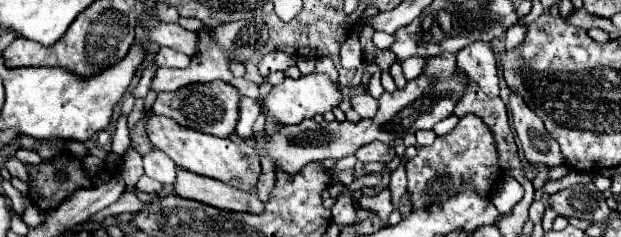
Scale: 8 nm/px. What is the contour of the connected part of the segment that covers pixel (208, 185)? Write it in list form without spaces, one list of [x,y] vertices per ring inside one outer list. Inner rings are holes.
[[[177,167],[177,177],[175,177],[173,187],[175,187],[175,193],[179,197],[195,199],[195,201],[219,207],[219,209],[247,211],[247,213],[263,211],[263,205],[257,197],[257,187],[253,191],[235,189],[227,183],[191,173],[191,171],[181,169],[181,167]]]

